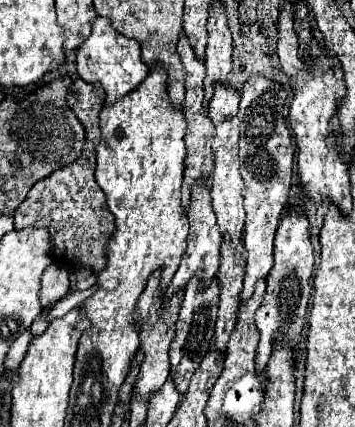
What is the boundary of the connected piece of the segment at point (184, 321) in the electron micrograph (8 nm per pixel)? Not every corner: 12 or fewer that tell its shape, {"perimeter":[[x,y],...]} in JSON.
{"perimeter":[[219,279],[187,283],[169,351],[181,395],[209,351]]}

